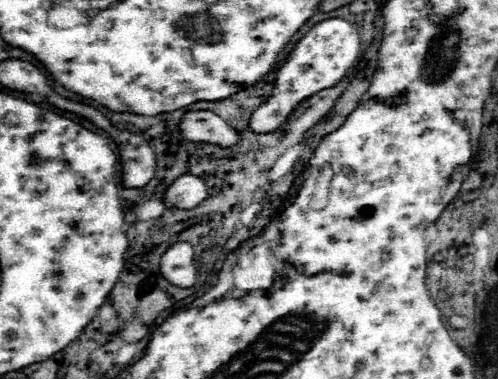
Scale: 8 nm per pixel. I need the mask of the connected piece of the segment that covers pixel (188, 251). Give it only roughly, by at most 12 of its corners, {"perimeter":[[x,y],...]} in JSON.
{"perimeter":[[172,244],[160,272],[174,286],[194,286],[192,244]]}

